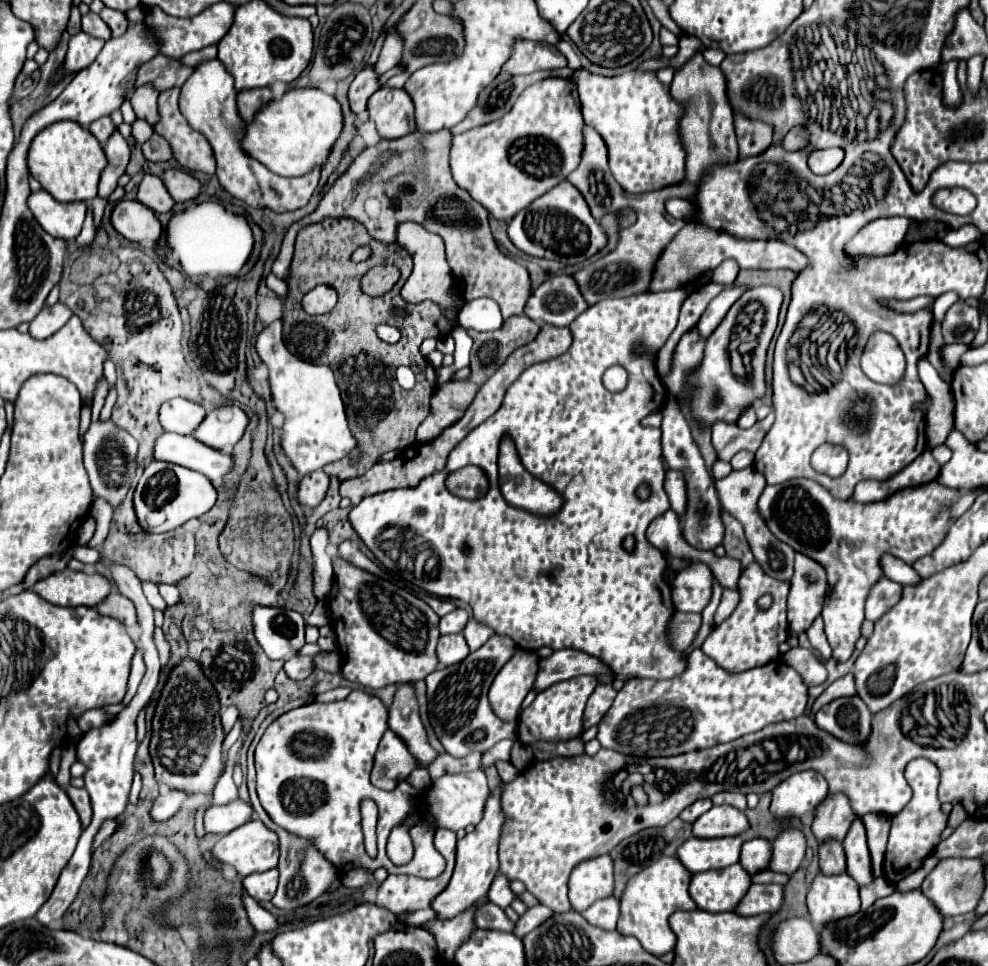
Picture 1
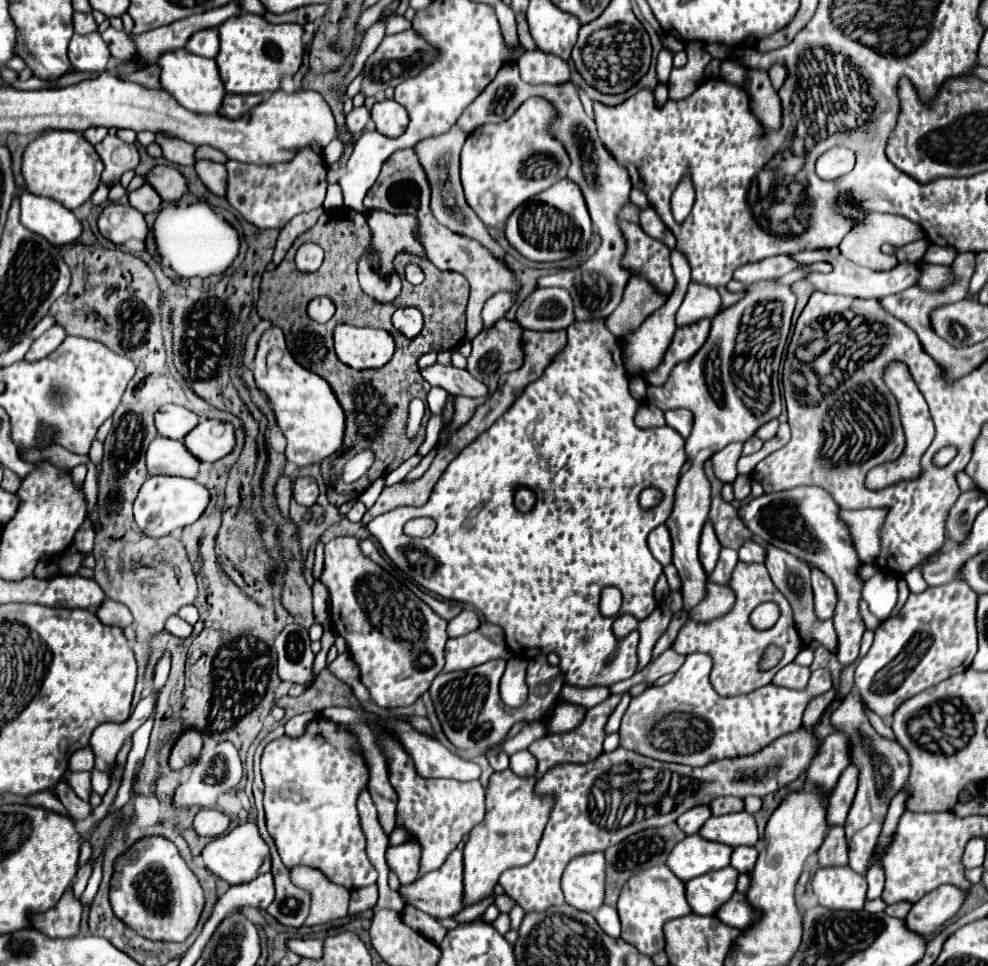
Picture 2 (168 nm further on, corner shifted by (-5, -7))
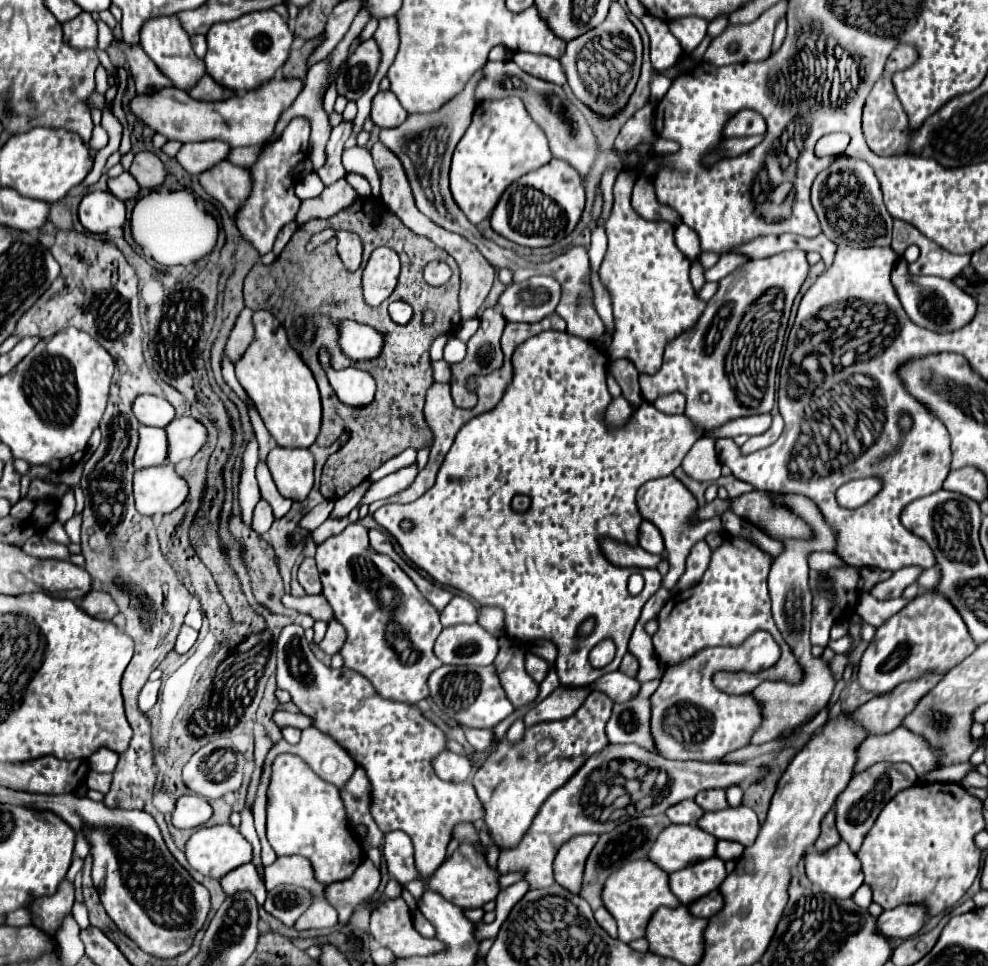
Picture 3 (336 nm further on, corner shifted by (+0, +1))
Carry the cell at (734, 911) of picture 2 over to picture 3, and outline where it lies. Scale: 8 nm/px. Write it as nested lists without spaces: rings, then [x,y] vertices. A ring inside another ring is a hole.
[[[713,890],[713,894],[707,894],[705,898],[699,898],[697,902],[693,902],[693,906],[689,906],[689,910],[699,918],[711,918],[721,908],[723,908],[723,896],[719,890]]]

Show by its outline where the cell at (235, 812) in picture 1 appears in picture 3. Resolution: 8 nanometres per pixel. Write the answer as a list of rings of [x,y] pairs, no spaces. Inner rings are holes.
[[[195,794],[181,796],[173,812],[173,824],[177,828],[197,828],[203,826],[213,816],[211,804]]]

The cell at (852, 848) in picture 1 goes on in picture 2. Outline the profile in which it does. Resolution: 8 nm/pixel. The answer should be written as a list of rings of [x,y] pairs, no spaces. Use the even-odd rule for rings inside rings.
[[[852,690],[842,704],[832,712],[830,720],[832,726],[840,732],[846,732],[852,742],[852,764],[858,766],[860,778],[858,778],[858,792],[852,802],[852,808],[848,812],[844,830],[850,850],[850,868],[858,874],[866,874],[866,866],[872,858],[872,852],[878,842],[878,834],[882,832],[882,818],[886,816],[886,810],[890,806],[890,798],[894,798],[902,786],[906,784],[906,778],[910,776],[910,760],[906,758],[906,750],[898,742],[886,740],[876,734],[872,724],[866,718],[866,706],[856,690]]]

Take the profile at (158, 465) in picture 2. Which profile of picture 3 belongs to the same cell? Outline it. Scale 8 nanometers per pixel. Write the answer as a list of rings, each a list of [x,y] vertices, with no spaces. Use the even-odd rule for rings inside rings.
[[[141,426],[139,430],[139,446],[135,454],[135,466],[137,468],[149,468],[149,466],[161,466],[167,462],[169,456],[169,444],[167,434],[163,428],[149,428]]]

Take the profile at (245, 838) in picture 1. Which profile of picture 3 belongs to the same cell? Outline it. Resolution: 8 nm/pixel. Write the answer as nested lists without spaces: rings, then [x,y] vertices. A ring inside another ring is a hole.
[[[221,824],[221,826],[203,826],[199,828],[187,842],[185,846],[185,856],[189,860],[189,864],[199,870],[201,874],[209,876],[209,878],[223,878],[225,874],[229,874],[231,870],[235,870],[237,866],[243,866],[247,862],[253,860],[253,848],[251,844],[245,840],[245,836],[239,832],[239,828],[231,826],[231,824]]]

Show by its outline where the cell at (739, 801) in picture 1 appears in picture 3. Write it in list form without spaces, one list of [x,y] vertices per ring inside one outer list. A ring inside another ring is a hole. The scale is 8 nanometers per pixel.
[[[705,790],[699,792],[695,796],[695,802],[705,810],[705,812],[717,812],[717,810],[725,810],[727,804],[727,796],[725,790]]]

